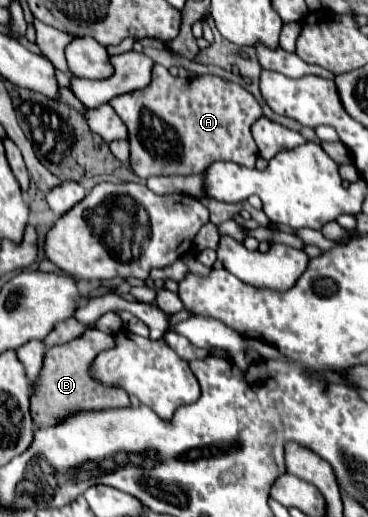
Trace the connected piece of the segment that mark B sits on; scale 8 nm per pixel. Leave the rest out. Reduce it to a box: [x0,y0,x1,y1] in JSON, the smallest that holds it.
[31,328,129,430]

